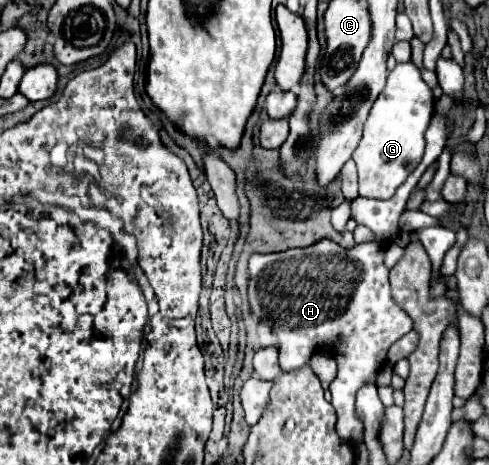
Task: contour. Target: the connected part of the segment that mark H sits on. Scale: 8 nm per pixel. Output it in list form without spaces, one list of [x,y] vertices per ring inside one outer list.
[[[402,194],[402,198],[394,196],[392,200],[356,198],[356,200],[364,200],[364,216],[372,216],[372,232],[376,234],[376,240],[372,242],[356,244],[354,248],[346,250],[332,240],[318,240],[306,248],[290,248],[274,254],[252,254],[248,264],[250,308],[260,320],[266,318],[272,324],[272,330],[278,334],[280,368],[284,372],[290,372],[292,368],[294,370],[302,368],[302,362],[308,362],[314,352],[330,352],[336,358],[338,374],[329,386],[331,404],[336,408],[336,416],[338,416],[336,432],[342,440],[354,446],[362,442],[360,420],[356,418],[354,412],[356,392],[366,384],[376,384],[376,374],[386,364],[388,348],[412,330],[412,318],[402,308],[398,308],[398,304],[390,296],[388,268],[384,264],[386,246],[392,244],[400,234],[398,220],[406,210],[406,200],[408,200],[406,196],[408,194]]]

